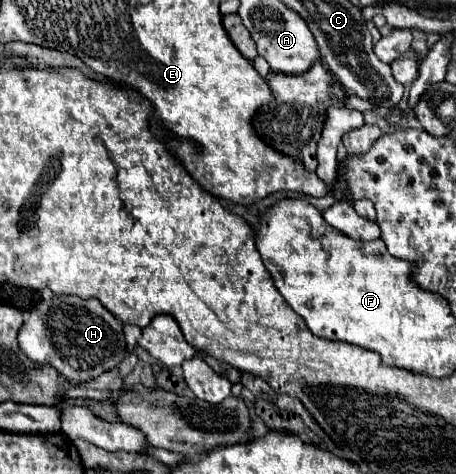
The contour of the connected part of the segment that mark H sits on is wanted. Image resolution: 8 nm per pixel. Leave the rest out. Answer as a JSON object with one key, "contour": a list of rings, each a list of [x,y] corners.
{"contour":[[[57,295],[41,301],[19,331],[23,353],[39,363],[55,367],[71,383],[83,383],[115,369],[127,355],[123,323],[111,315],[97,299],[81,299],[77,295]]]}

